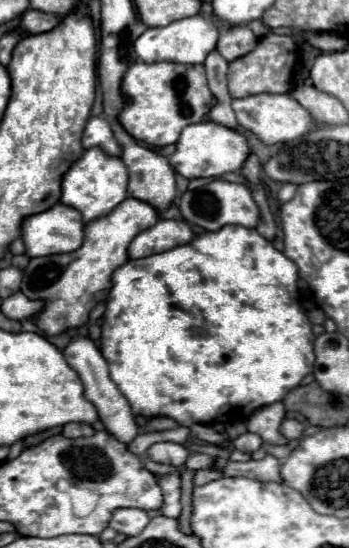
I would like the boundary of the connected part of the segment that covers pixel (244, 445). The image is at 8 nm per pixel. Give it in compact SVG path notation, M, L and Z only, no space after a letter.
M244 433L234 439L234 449L242 453L254 453L256 449L260 449L260 445L262 445L262 437L254 433Z

